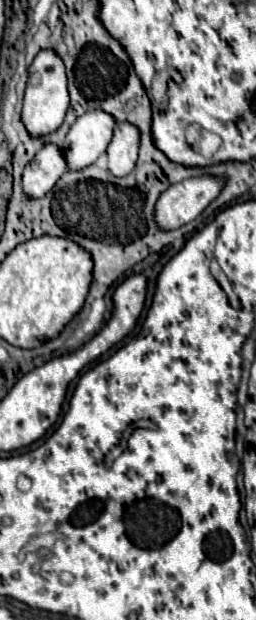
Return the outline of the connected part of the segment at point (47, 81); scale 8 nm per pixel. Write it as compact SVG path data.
M49 49L41 51L29 67L29 81L27 81L25 101L23 101L23 111L21 111L21 119L27 133L35 139L41 139L57 131L59 125L63 123L67 107L69 107L69 93L67 93L67 83L65 83L65 67L53 51Z

